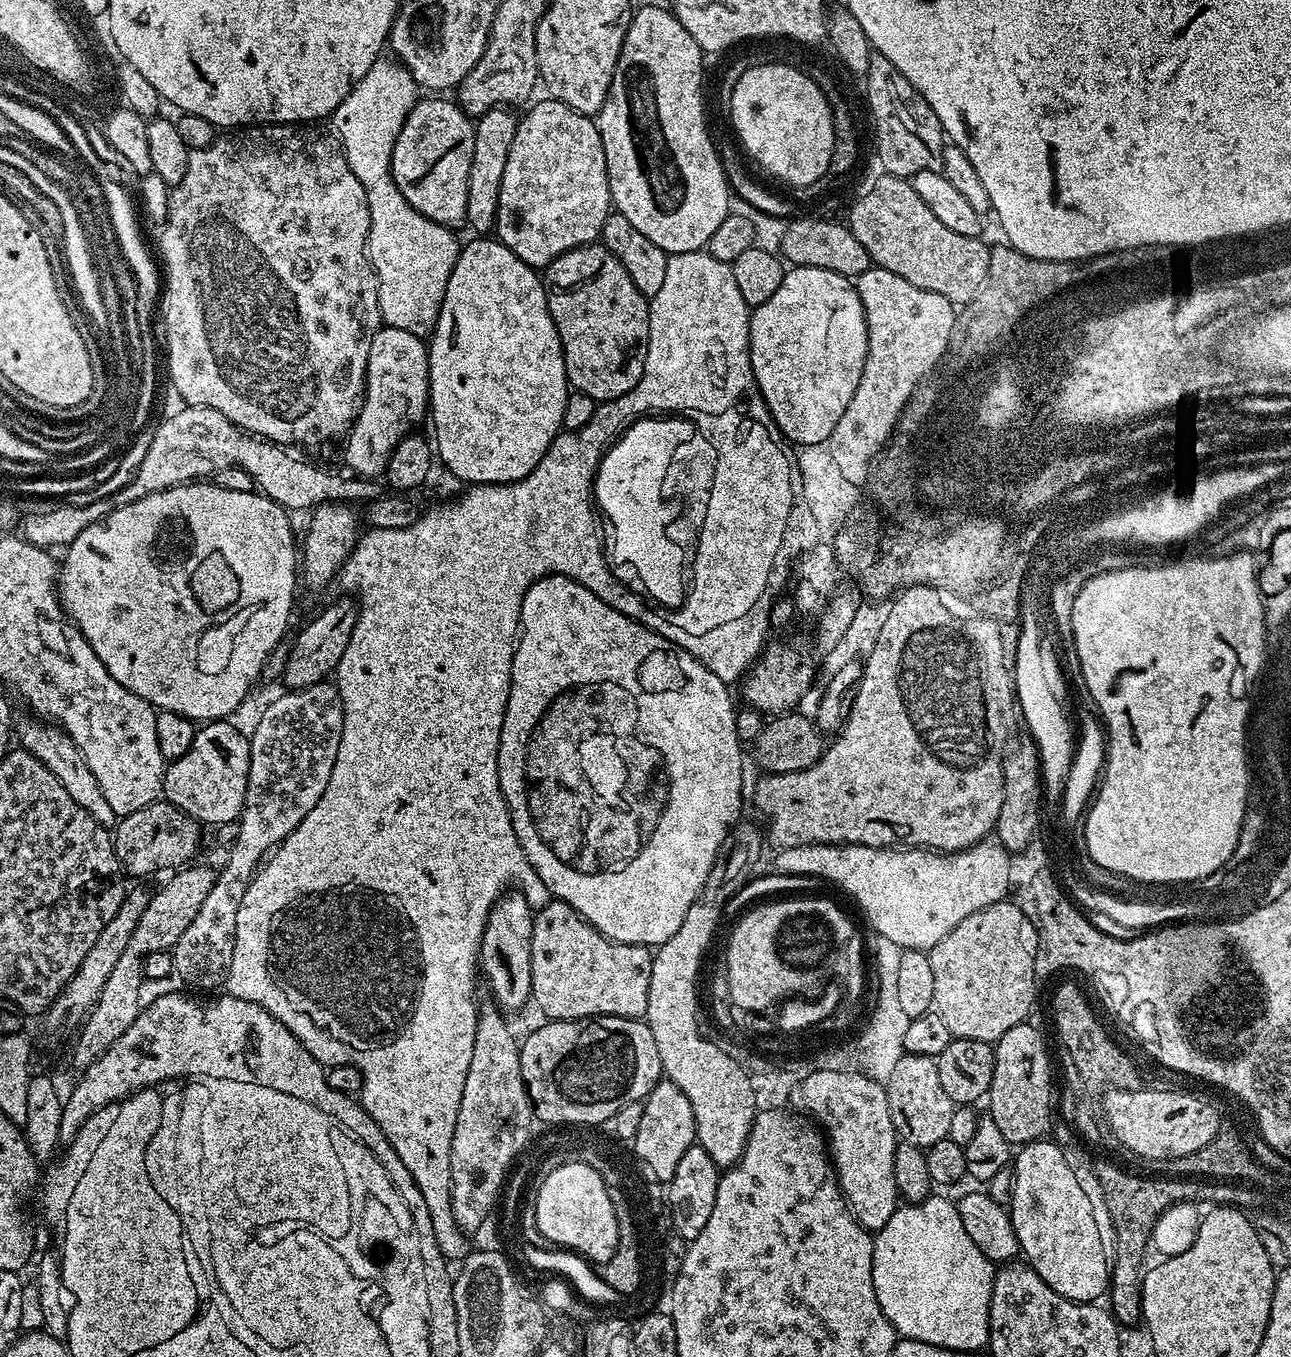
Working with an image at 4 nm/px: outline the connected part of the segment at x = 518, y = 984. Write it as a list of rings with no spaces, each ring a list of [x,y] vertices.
[[[519,890],[501,895],[496,905],[488,911],[480,943],[479,971],[488,979],[491,999],[495,1000],[501,1012],[516,1012],[532,998],[532,963],[530,962],[530,938],[532,937],[533,905]]]

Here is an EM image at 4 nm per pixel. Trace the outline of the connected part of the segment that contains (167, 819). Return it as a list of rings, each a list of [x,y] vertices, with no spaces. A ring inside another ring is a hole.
[[[157,802],[119,817],[111,838],[121,869],[129,877],[146,878],[142,876],[160,872],[163,868],[176,870],[187,865],[193,859],[191,856],[200,848],[200,831],[202,825],[199,820],[187,816],[170,803]]]

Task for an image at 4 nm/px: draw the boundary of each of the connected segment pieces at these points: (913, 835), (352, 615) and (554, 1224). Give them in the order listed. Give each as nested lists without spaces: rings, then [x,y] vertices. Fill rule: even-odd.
[[[914,585],[903,589],[889,603],[888,613],[876,632],[876,641],[868,652],[868,661],[863,661],[860,682],[854,689],[852,708],[842,725],[842,733],[836,741],[825,747],[819,762],[811,764],[801,772],[782,772],[761,775],[756,789],[751,789],[750,800],[762,815],[768,816],[766,840],[773,849],[797,848],[807,844],[861,844],[871,848],[926,848],[937,854],[955,854],[974,846],[995,829],[998,810],[1002,810],[1004,779],[1002,762],[1004,753],[1013,739],[1012,727],[1018,724],[1017,698],[1013,689],[1013,673],[1005,669],[1002,662],[1002,639],[1000,624],[988,617],[970,618],[958,611],[951,595],[930,585]]]
[[[355,599],[336,600],[329,608],[324,609],[313,618],[293,639],[293,653],[286,663],[283,683],[289,689],[300,689],[327,681],[335,673],[346,646],[350,646],[350,634],[354,634],[358,604]]]
[[[566,1164],[545,1177],[536,1192],[537,1228],[545,1241],[579,1254],[593,1265],[605,1264],[620,1239],[612,1194],[600,1174],[586,1164]]]

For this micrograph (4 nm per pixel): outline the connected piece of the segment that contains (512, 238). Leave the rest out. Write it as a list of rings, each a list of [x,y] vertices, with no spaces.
[[[543,98],[525,116],[519,117],[514,142],[510,142],[510,154],[506,158],[506,170],[502,174],[502,190],[498,194],[498,210],[496,211],[496,226],[494,229],[495,239],[504,244],[522,262],[537,270],[547,269],[548,265],[554,262],[562,254],[566,254],[575,248],[581,248],[584,244],[590,244],[600,240],[600,232],[604,229],[604,223],[609,212],[613,211],[614,205],[610,186],[608,185],[608,171],[606,170],[606,154],[602,150],[602,138],[597,121],[590,116],[583,116],[578,110],[566,106],[560,100]]]

